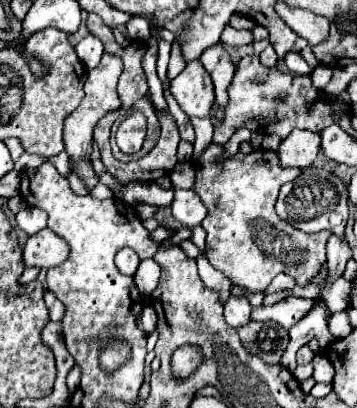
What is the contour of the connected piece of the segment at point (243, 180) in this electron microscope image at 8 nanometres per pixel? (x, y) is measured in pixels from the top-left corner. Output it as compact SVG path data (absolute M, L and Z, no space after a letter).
M211 142L203 150L203 154L195 158L193 192L201 198L201 202L207 208L207 218L201 222L201 226L207 232L207 248L205 248L207 260L213 264L213 268L221 270L231 280L231 284L243 286L249 292L265 292L271 280L281 272L291 274L299 286L305 286L319 272L319 266L325 264L325 244L331 232L323 230L317 234L305 234L295 230L291 224L283 222L275 214L275 200L281 186L285 182L295 180L301 174L301 170L281 166L281 160L273 150L259 148L259 150L253 150L251 154L237 152L235 156L229 156L229 158L223 158L223 154L225 154L225 148L221 144Z

